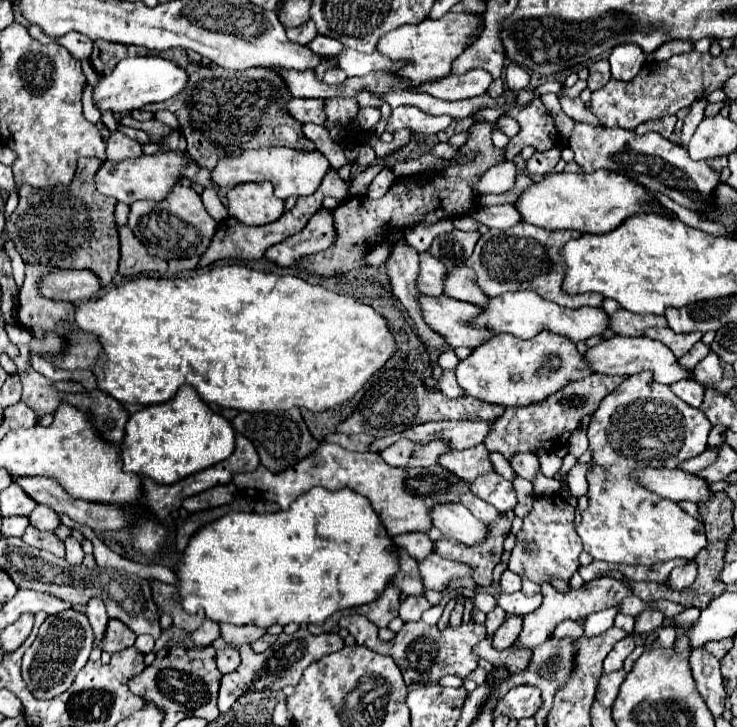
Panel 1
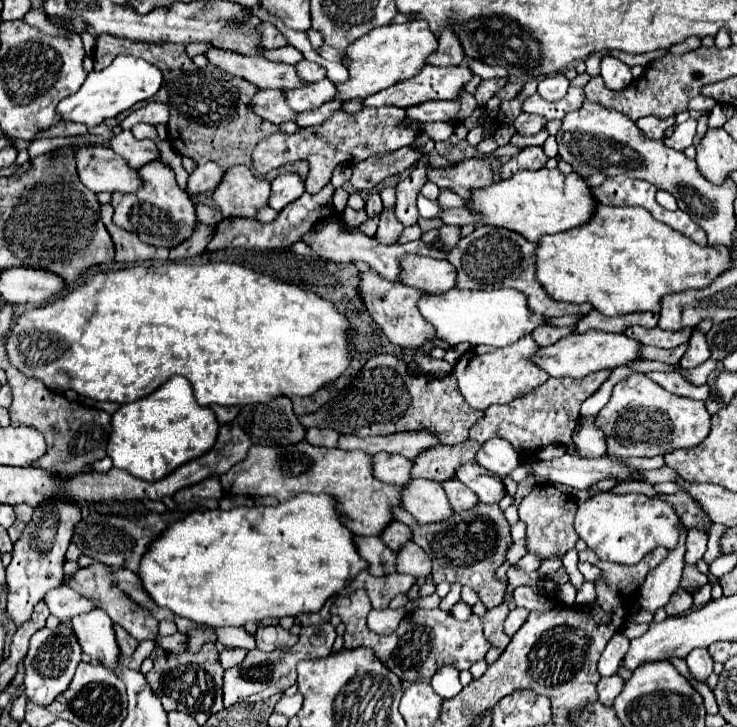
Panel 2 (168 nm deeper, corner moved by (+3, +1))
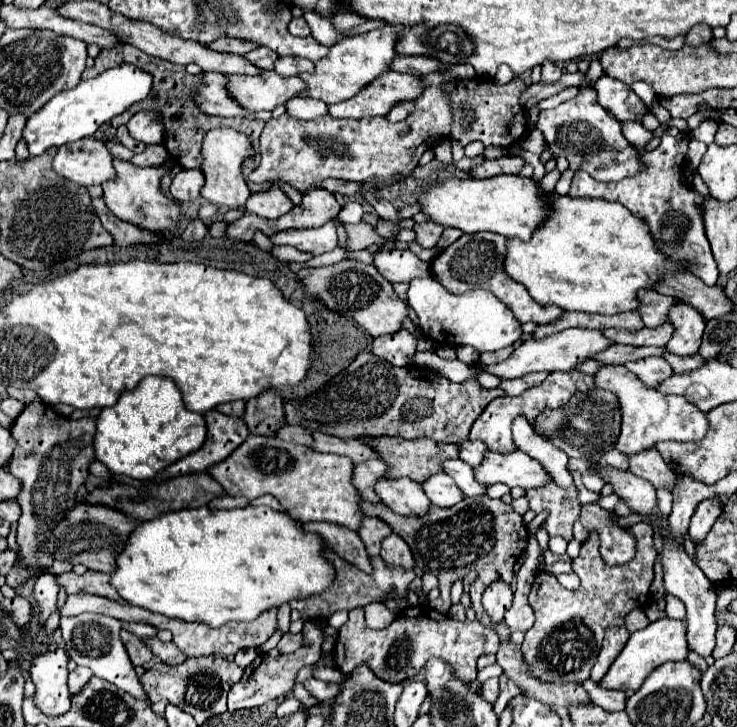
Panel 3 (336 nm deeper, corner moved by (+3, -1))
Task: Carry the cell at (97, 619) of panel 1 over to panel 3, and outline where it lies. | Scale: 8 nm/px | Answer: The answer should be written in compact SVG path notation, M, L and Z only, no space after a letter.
M81 613L75 617L61 617L59 629L63 631L65 639L65 649L69 659L73 659L77 665L89 667L97 677L117 685L119 689L135 695L135 697L147 697L143 693L143 687L139 683L139 677L127 657L127 651L123 647L123 641L119 637L121 631L121 621L105 617L105 615L95 615L95 613Z

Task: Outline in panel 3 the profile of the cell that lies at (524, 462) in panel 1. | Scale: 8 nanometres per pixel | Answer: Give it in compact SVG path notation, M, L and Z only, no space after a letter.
M459 441L459 459L463 459L465 463L469 463L471 467L479 465L479 459L483 459L483 453L487 451L487 447L483 447L483 443L479 441Z

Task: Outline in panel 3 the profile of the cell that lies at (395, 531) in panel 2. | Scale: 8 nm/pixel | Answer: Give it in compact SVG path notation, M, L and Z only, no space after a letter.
M365 517L357 529L357 535L363 539L363 545L369 555L379 555L381 539L385 539L391 533L393 531L381 519L375 519L375 517Z

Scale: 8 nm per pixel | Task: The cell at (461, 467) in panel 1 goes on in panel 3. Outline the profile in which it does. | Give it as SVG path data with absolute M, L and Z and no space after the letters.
M361 437L385 463L387 463L387 471L385 475L391 479L399 479L399 477L409 477L417 483L421 483L421 479L427 479L433 473L441 473L441 463L457 457L457 445L453 443L439 443L431 437L423 437L423 439L403 439L403 437Z

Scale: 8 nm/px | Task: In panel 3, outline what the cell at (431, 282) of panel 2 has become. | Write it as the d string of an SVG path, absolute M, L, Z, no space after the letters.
M381 249L381 251L373 253L373 265L391 283L397 283L397 281L409 283L413 277L431 275L431 263L421 261L409 249L407 251Z

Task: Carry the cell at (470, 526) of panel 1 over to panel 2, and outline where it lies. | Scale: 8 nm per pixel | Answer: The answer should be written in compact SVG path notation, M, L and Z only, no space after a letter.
M411 479L411 489L403 493L403 507L421 525L441 523L453 515L453 507L449 505L441 483L427 479Z

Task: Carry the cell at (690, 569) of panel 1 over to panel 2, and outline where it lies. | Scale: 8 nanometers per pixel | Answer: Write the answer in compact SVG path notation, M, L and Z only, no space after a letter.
M689 529L685 565L697 565L705 551L707 551L707 533L703 533L701 529Z

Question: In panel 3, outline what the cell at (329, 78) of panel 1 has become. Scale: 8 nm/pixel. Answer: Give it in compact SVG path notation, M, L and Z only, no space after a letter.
M279 57L275 61L275 73L281 77L289 77L289 75L299 75L305 71L311 71L313 63L309 59L303 57Z

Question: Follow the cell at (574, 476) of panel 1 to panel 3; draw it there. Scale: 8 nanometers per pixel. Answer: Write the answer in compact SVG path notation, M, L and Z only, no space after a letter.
M487 451L483 455L483 461L479 467L475 467L475 479L489 487L493 483L505 483L507 487L543 487L551 477L545 473L545 469L531 459L523 451L511 451L511 453L491 453Z

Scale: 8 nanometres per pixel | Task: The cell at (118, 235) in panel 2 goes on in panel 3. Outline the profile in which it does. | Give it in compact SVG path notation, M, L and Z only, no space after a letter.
M93 199L93 207L97 211L97 217L101 221L101 225L113 235L115 243L119 245L135 245L135 243L153 243L159 237L155 237L155 233L147 231L147 229L139 229L133 223L121 221L115 215L111 215L111 211L107 211L107 205L103 203L103 199Z

